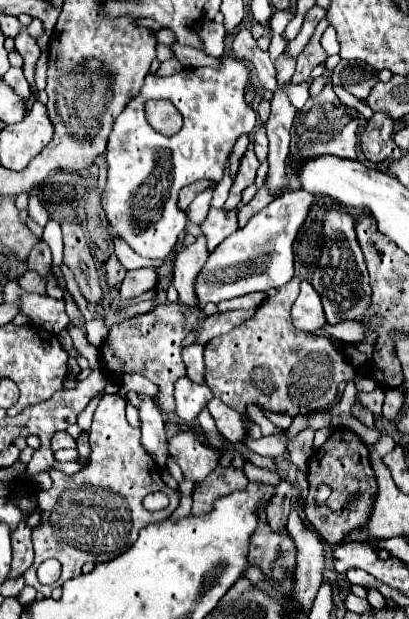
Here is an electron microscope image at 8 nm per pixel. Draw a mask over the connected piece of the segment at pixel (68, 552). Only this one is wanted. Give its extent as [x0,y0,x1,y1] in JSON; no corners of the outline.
[24,393,180,597]

